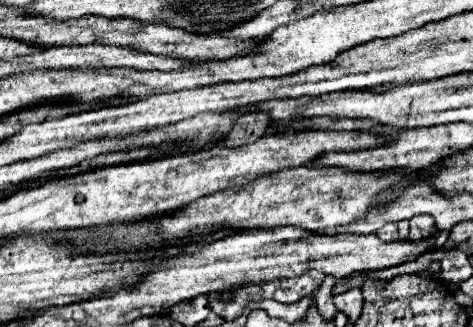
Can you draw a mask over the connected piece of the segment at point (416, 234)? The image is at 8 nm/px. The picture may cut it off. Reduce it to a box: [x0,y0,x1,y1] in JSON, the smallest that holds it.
[410,216,438,240]

